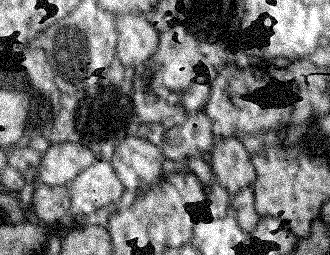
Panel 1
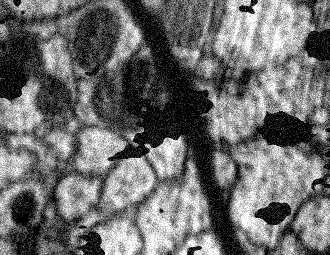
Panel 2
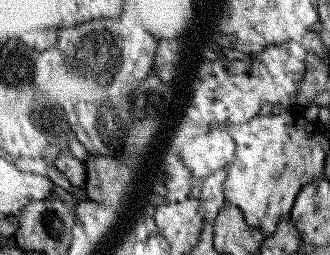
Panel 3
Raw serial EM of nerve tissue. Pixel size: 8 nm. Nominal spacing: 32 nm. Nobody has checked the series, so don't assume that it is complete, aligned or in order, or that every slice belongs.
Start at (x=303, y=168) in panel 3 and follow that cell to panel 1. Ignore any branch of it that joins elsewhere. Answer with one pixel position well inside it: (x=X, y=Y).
(x=292, y=182)

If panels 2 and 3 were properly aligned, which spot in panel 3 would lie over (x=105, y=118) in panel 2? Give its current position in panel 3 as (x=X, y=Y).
(x=110, y=147)

